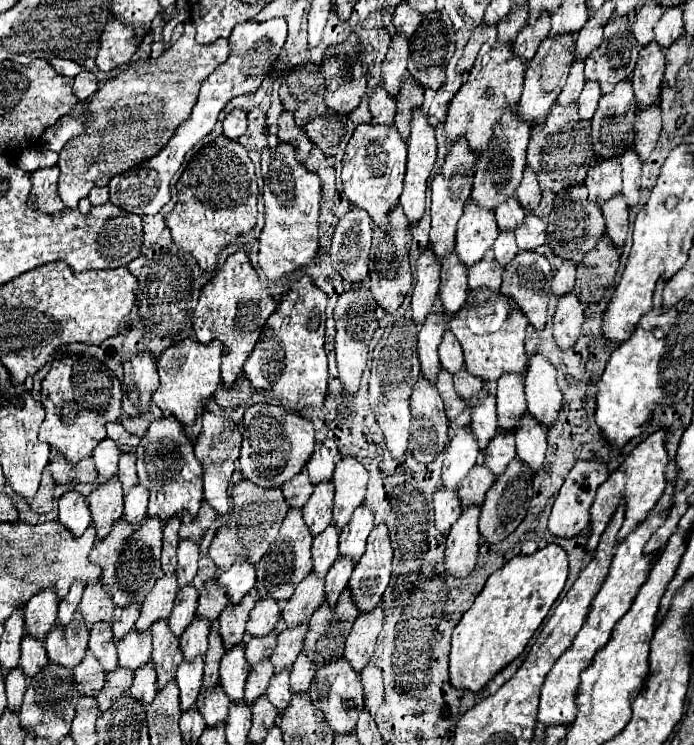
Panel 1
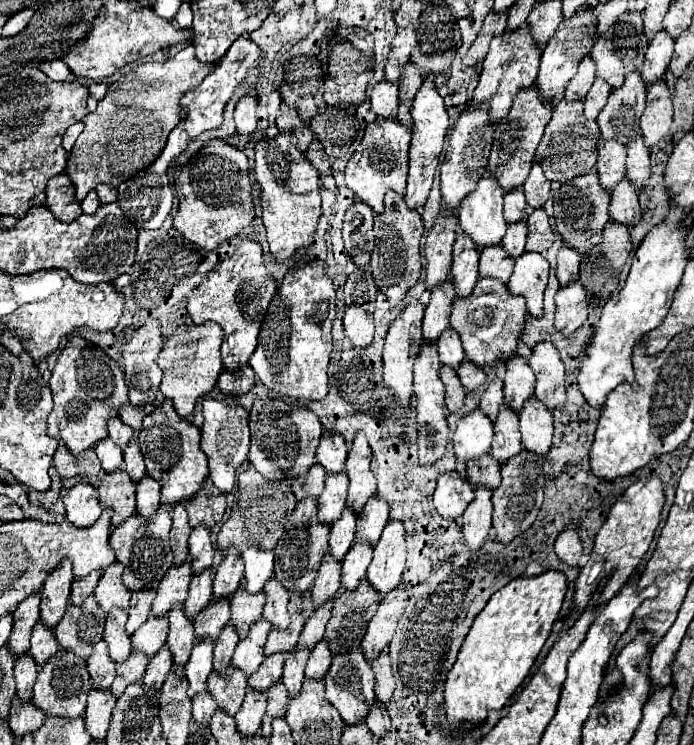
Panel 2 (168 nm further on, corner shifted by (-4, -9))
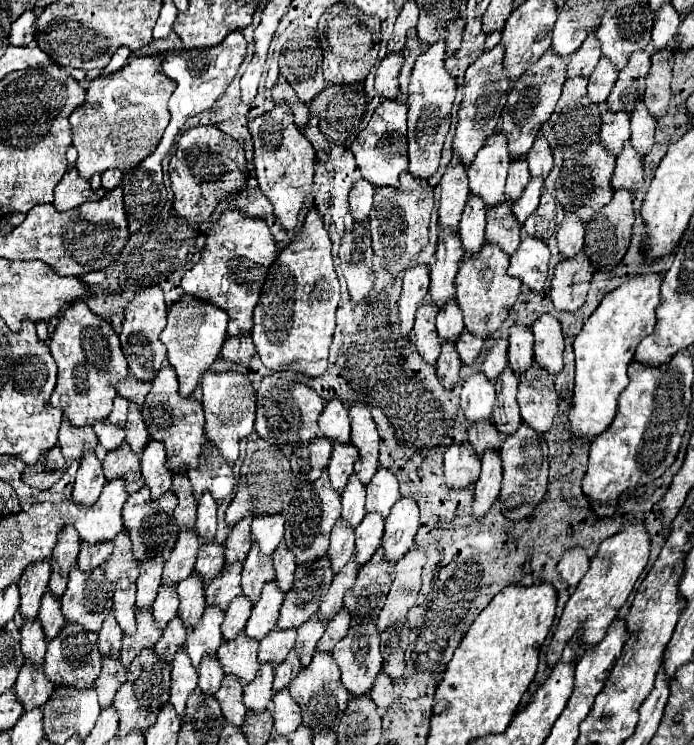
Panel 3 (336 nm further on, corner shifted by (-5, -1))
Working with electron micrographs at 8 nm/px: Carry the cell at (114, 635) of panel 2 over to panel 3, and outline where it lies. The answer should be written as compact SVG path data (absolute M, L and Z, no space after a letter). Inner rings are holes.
M121 576L115 582L115 596L113 596L113 610L117 616L117 622L125 634L133 634L135 630L135 582Z

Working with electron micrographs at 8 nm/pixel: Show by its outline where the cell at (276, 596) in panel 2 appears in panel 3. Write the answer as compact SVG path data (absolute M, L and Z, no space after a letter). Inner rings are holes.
M285 544L273 552L273 562L275 562L275 582L277 586L287 592L293 584L293 574L295 574L295 558L285 550Z

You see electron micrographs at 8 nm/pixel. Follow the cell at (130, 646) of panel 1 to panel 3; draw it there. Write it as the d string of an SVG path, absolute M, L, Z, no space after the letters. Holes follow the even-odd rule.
M165 582L161 584L161 590L153 602L153 618L155 624L159 628L165 628L169 618L177 616L177 608L179 608L179 598L177 598L177 586L165 586Z

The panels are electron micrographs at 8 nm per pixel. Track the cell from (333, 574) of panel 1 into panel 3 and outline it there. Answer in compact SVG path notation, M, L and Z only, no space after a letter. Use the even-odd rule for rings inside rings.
M369 512L369 514L365 514L363 522L357 526L357 530L355 530L355 534L357 534L355 560L359 564L365 564L379 548L381 538L383 538L383 522L385 520L381 518L381 514Z

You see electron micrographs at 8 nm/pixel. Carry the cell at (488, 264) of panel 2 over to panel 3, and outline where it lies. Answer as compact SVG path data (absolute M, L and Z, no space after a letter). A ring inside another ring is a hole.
M507 198L505 202L501 202L501 206L493 206L493 210L487 210L485 240L489 244L501 246L509 256L517 250L521 240L521 226L517 226L511 202Z

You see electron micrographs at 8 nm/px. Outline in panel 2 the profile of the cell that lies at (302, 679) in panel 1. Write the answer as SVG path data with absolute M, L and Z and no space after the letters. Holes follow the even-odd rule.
M322 640L310 652L306 672L304 672L306 678L324 678L324 674L330 668L330 662L332 662L332 656L330 656L330 650L328 650L328 642Z

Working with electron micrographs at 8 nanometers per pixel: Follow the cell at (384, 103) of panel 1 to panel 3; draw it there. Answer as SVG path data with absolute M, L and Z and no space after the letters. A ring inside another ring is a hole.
M389 52L381 60L381 64L377 66L377 74L375 74L375 90L379 96L391 98L391 100L395 100L399 96L397 74L399 74L401 66L403 66L403 54L401 52Z

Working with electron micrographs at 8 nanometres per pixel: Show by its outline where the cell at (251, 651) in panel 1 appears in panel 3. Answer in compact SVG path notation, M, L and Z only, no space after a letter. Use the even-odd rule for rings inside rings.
M317 558L317 562L309 562L309 566L297 566L295 582L291 590L285 594L281 616L277 626L281 630L299 628L319 610L321 598L327 594L335 572L329 566L329 558Z

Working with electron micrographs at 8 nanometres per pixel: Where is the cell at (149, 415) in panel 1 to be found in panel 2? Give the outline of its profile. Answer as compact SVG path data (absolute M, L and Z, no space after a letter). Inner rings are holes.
M124 404L124 406L120 408L120 420L122 420L126 426L130 426L132 430L136 430L136 432L142 428L144 416L146 416L146 408L136 408L136 406L132 406L132 404Z

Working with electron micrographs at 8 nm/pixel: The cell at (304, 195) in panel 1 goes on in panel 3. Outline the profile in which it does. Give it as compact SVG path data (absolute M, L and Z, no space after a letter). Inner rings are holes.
M277 104L271 112L265 112L247 124L253 146L255 146L255 176L275 208L277 222L283 224L287 230L295 228L297 214L307 194L313 190L313 164L315 164L315 150L311 142L303 136L303 132L293 122L293 112L287 104Z

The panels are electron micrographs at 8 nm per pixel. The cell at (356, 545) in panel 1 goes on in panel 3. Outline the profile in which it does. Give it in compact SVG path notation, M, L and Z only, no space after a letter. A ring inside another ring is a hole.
M379 466L377 474L373 476L373 480L367 484L367 504L365 504L365 510L367 512L381 512L383 518L389 514L391 506L401 498L401 492L399 492L399 482L397 482L397 476Z

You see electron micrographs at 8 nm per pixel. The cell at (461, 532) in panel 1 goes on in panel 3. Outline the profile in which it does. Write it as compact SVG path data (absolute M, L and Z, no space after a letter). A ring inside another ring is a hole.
M489 448L481 456L483 470L481 476L475 484L475 502L473 502L473 516L483 516L495 498L499 496L501 490L501 480L503 480L503 466L501 466L501 454L499 448Z

